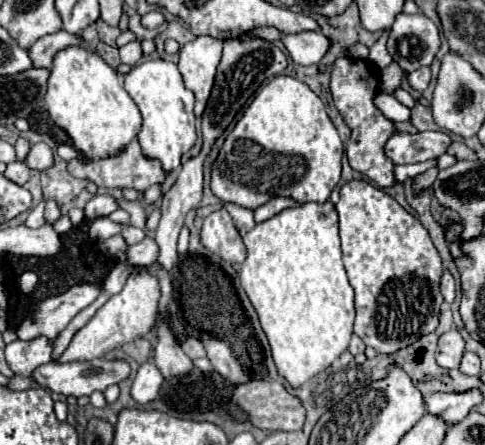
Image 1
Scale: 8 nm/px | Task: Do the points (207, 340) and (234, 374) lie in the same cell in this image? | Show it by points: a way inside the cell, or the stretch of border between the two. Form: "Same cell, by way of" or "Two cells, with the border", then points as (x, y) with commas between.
Same cell, by way of (233, 367)

